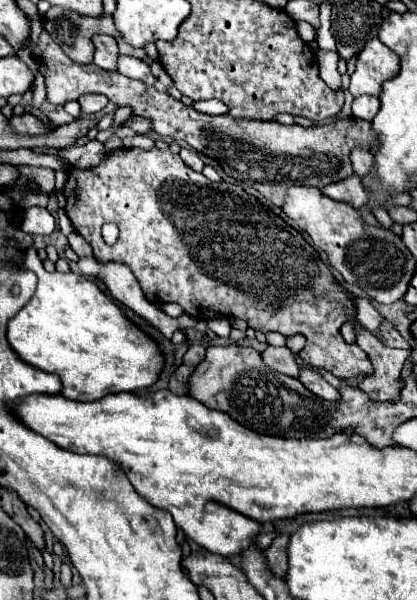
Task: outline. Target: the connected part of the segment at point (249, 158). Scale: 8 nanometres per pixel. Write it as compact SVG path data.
M41 31L39 41L33 43L27 37L25 45L31 49L33 59L39 65L41 75L47 85L47 101L55 107L63 107L67 101L77 99L83 93L103 93L115 105L131 105L135 115L149 117L153 121L153 131L161 137L181 139L195 151L205 153L215 159L223 171L241 185L257 189L273 205L281 207L283 197L291 185L327 185L353 175L349 153L357 145L367 145L375 141L369 121L339 119L329 125L283 125L277 121L237 121L231 115L205 115L193 107L183 105L173 99L167 91L145 85L143 81L129 79L119 71L105 71L97 65L79 65L71 61L63 49L51 39L47 31Z

